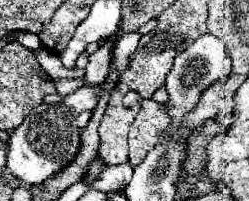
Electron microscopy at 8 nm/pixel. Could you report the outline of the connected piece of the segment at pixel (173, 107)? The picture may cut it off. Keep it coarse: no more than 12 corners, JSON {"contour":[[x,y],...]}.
{"contour":[[214,34],[174,58],[166,78],[174,126],[232,60]]}

